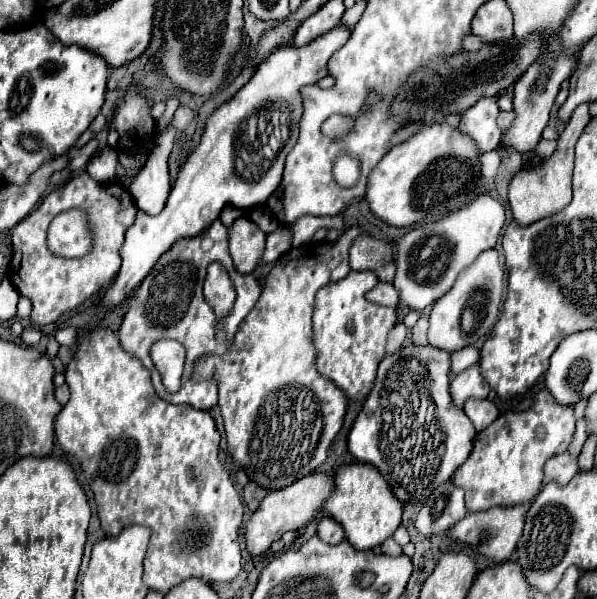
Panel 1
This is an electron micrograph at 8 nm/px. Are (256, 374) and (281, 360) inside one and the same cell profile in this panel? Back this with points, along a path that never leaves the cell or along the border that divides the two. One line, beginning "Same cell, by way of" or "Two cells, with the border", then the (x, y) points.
Same cell, by way of (268, 368)

